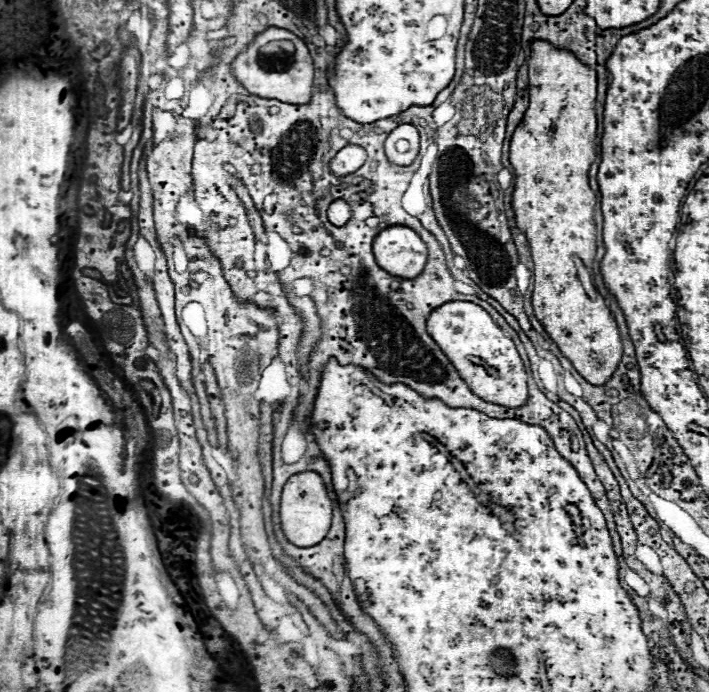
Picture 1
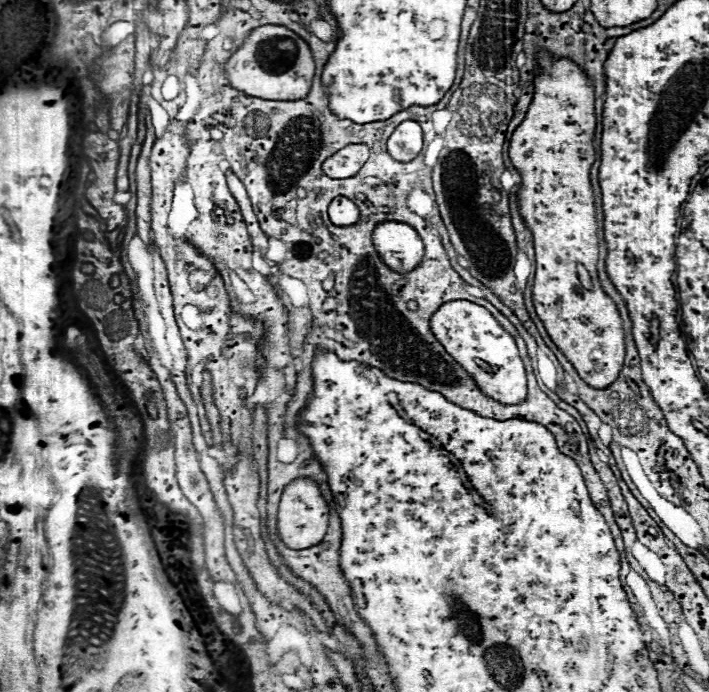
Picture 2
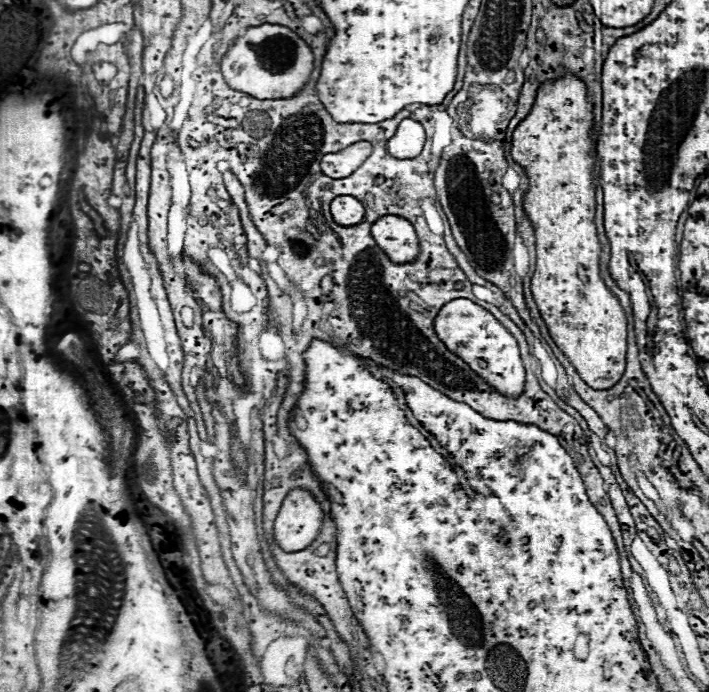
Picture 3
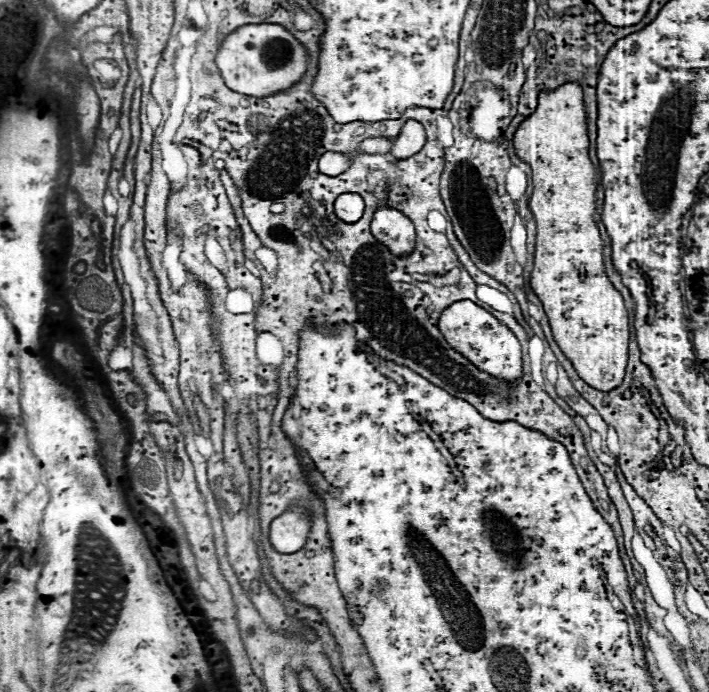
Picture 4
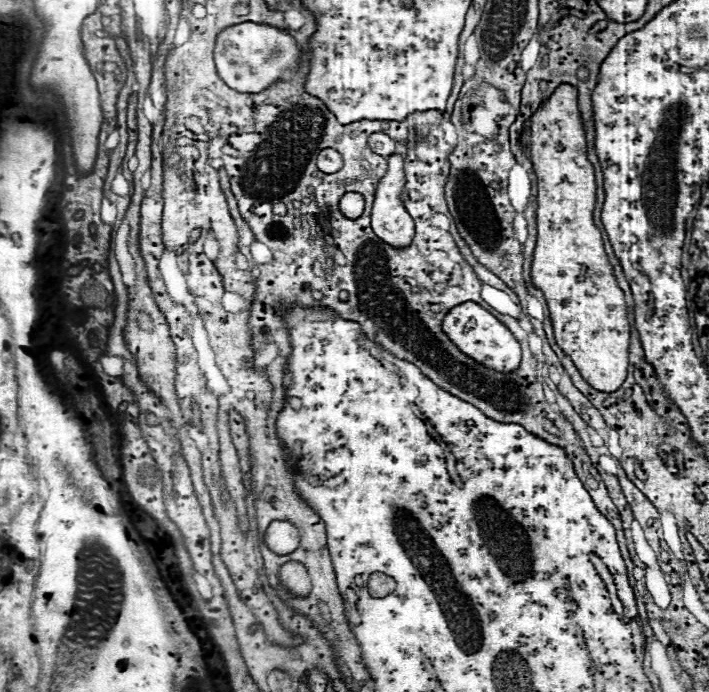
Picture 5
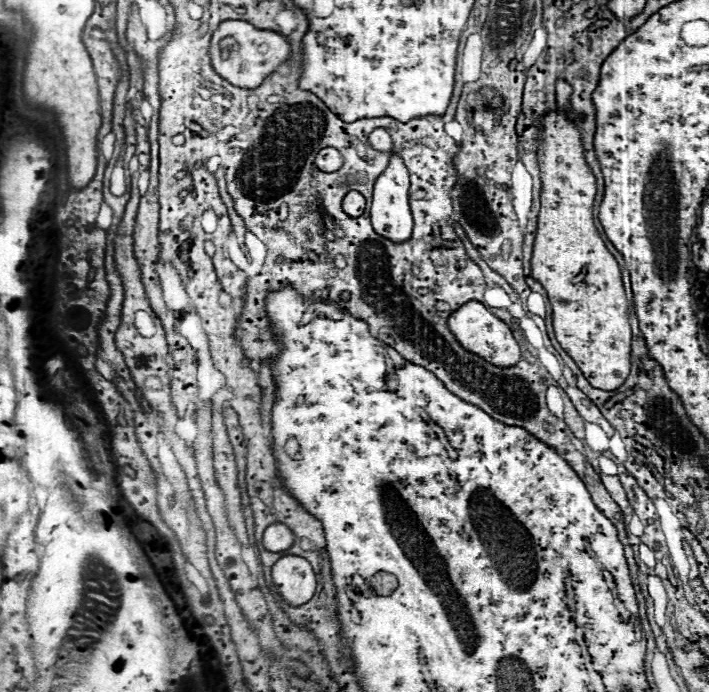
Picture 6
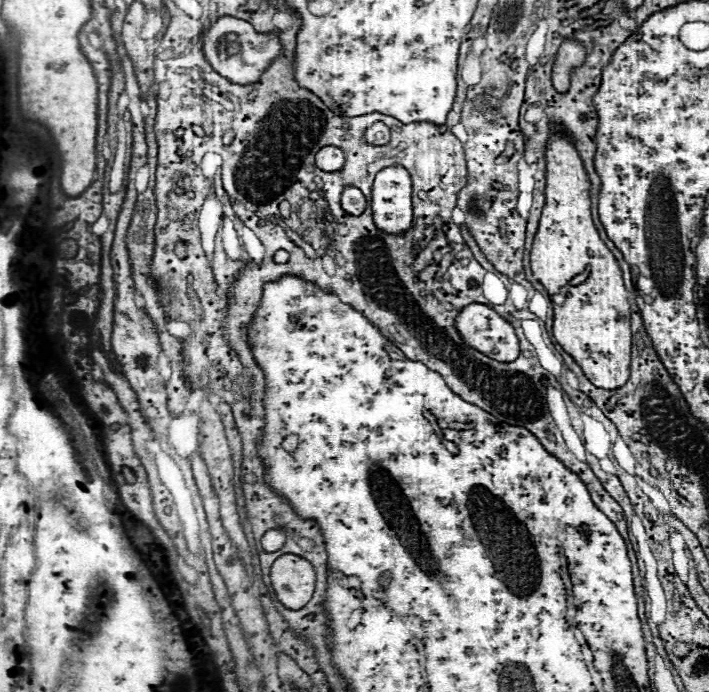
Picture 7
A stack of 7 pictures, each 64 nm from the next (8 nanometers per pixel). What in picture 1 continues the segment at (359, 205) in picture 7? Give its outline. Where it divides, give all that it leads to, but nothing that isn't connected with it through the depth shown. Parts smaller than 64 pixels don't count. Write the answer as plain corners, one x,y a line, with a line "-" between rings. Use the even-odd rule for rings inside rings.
334,200
328,208
328,220
334,224
334,226
344,226
348,220
350,220
350,206
344,202
344,200

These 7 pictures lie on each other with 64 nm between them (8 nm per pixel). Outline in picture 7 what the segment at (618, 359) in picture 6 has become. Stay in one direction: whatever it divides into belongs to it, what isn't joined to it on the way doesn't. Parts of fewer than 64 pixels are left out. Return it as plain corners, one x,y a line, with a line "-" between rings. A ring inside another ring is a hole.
554,134
546,148
546,204
542,210
540,226
534,238
530,254
532,274
544,284
554,304
554,328
556,342
576,360
584,376
598,388
620,388
630,376
632,331
628,292
622,282
622,270
614,254
602,242
590,212
590,180
584,172
582,160
572,146
572,140

